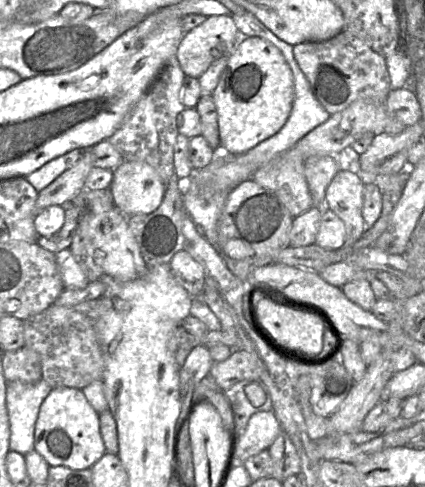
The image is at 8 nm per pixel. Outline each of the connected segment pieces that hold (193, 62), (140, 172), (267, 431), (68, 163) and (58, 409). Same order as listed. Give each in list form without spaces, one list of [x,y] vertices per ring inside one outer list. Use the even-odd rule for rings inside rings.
[[[230,15],[208,17],[198,27],[185,34],[178,52],[177,61],[186,77],[199,79],[209,67],[224,55],[232,54],[239,44],[241,34]]]
[[[128,160],[113,170],[109,189],[116,207],[127,217],[153,213],[161,205],[166,192],[152,166]]]
[[[272,410],[254,414],[244,433],[239,436],[234,467],[243,465],[248,458],[268,450],[281,432],[281,426]]]
[[[72,150],[46,163],[38,170],[27,175],[25,179],[35,188],[37,192],[40,192],[48,187],[65,171],[74,167],[80,160],[82,154],[83,150]]]
[[[57,387],[42,403],[35,425],[34,449],[49,466],[72,470],[91,468],[105,454],[100,433],[99,414],[87,401],[81,389]]]

